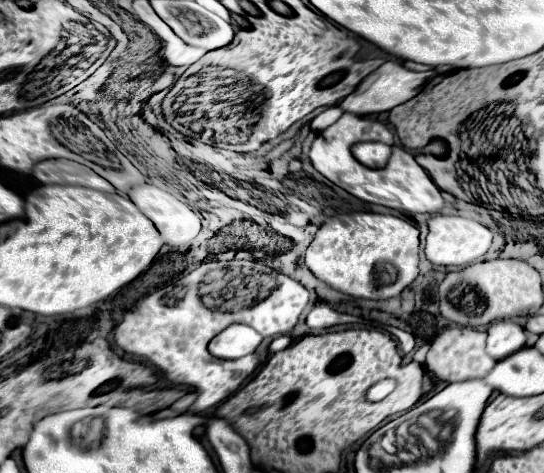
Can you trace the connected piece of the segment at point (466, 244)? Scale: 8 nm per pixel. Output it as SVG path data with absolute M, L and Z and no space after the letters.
M437 214L437 216L429 218L427 224L429 224L429 234L427 234L425 254L427 254L427 260L433 264L465 268L465 266L471 266L473 262L477 262L491 246L491 238L493 238L491 230L475 220L467 220L461 216Z

